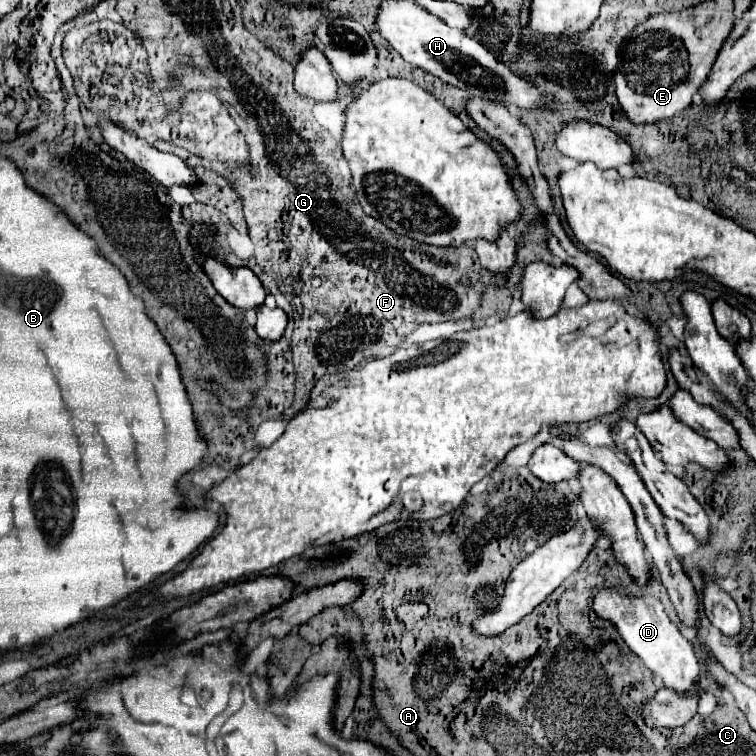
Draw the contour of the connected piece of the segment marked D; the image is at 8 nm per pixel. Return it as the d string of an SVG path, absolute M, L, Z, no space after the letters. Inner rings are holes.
M600 589L594 599L594 609L598 617L608 619L616 625L626 645L644 661L644 665L662 679L664 687L672 689L678 695L696 695L700 665L694 655L688 639L682 637L678 627L668 619L662 603L654 597L630 597L620 589Z

